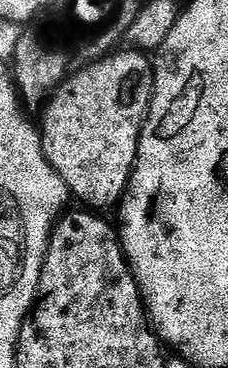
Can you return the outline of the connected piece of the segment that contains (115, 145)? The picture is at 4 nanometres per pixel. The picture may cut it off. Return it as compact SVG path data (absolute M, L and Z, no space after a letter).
M124 48L124 51L113 52L106 58L100 59L99 62L93 63L92 66L86 67L71 76L67 77L56 90L53 90L51 97L48 98L46 105L43 107L44 126L40 130L40 141L44 143L44 155L49 164L62 176L62 180L68 186L68 193L77 203L91 208L96 212L104 212L107 206L115 207L123 199L124 191L128 188L128 181L132 175L132 169L136 167L136 153L140 143L140 133L144 127L144 119L148 117L148 105L152 103L152 84L154 81L154 66L150 61L147 53L131 48Z

